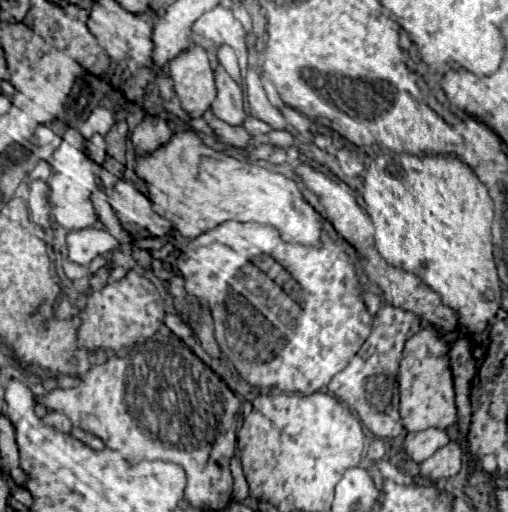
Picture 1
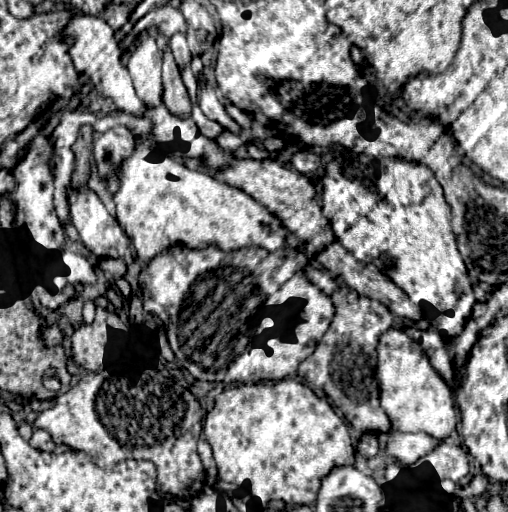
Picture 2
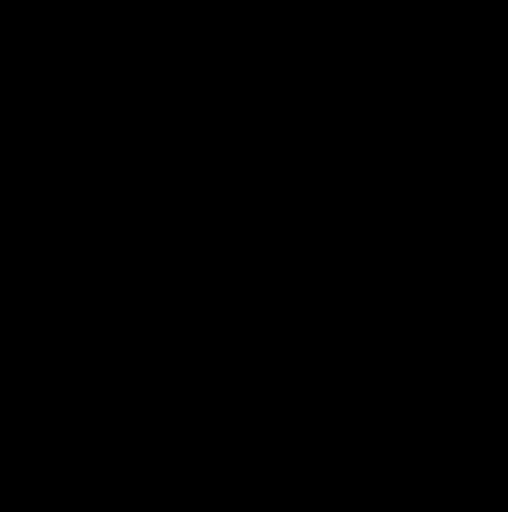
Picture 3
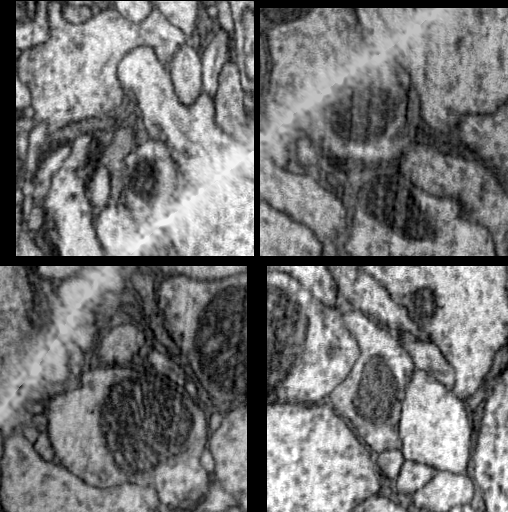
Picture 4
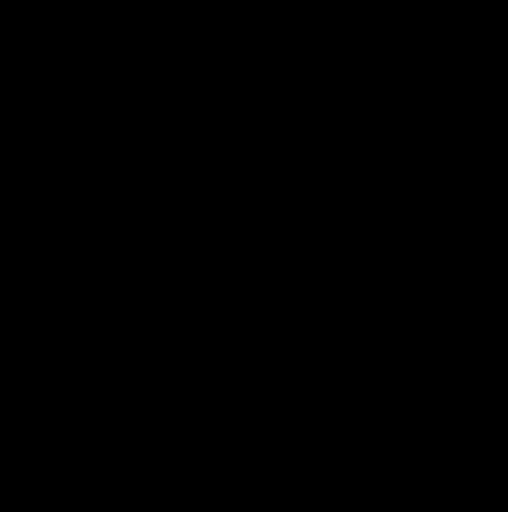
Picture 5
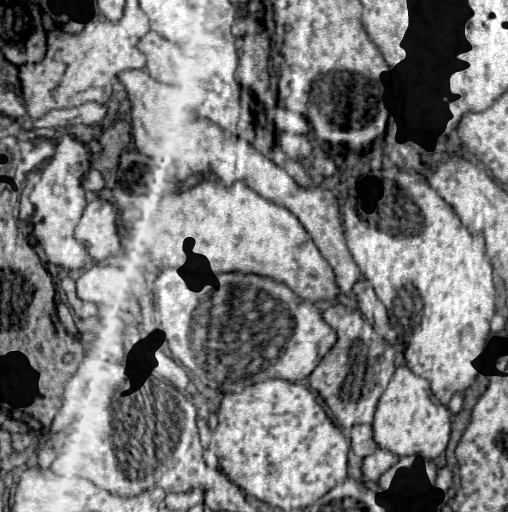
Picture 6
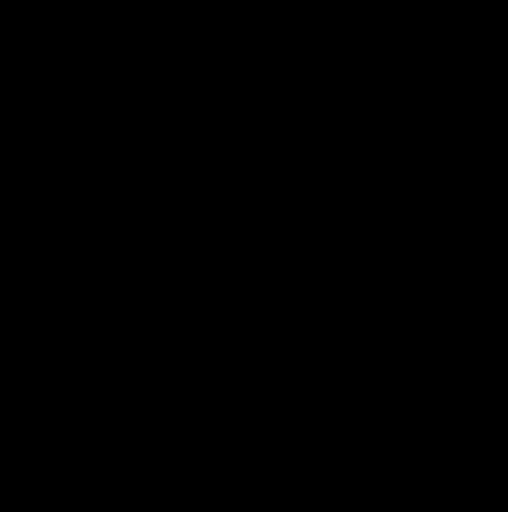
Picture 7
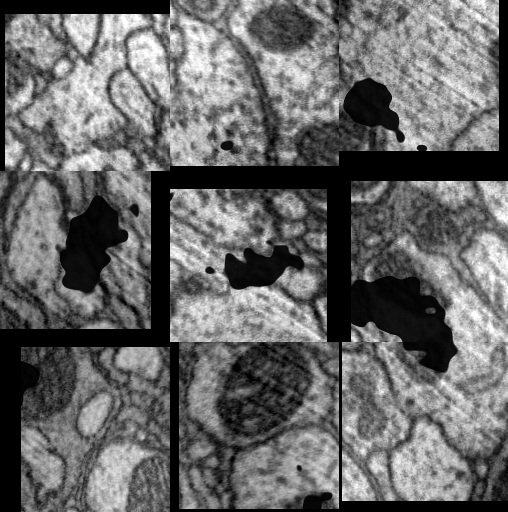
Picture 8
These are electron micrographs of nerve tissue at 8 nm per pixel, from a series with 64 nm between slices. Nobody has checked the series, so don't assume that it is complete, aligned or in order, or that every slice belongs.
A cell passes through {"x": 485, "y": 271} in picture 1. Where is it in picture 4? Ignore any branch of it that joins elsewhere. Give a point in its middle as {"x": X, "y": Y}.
{"x": 451, "y": 275}

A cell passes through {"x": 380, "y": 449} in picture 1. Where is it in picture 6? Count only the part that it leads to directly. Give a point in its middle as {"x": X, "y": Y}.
{"x": 362, "y": 442}

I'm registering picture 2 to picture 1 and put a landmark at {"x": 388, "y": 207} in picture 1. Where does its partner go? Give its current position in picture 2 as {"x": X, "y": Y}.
{"x": 349, "y": 200}

